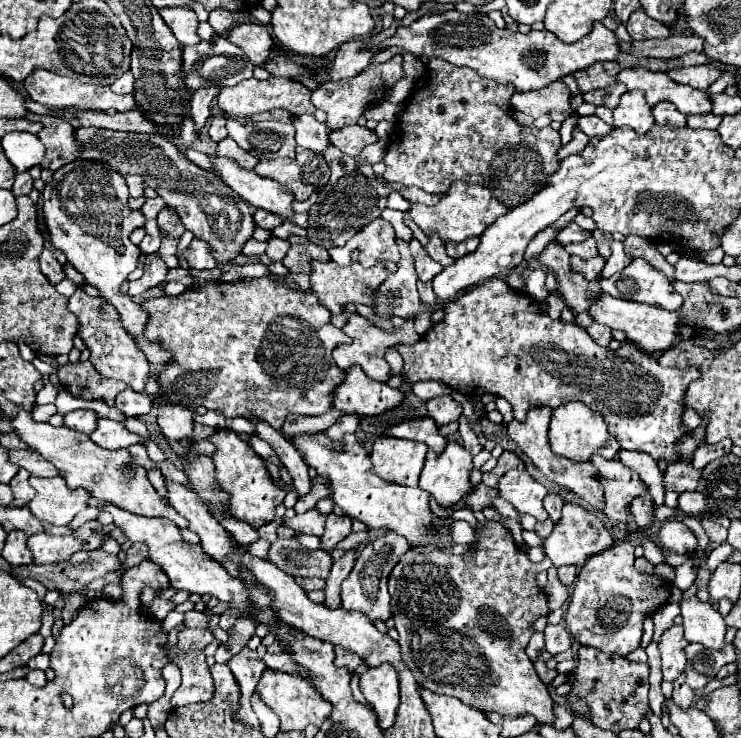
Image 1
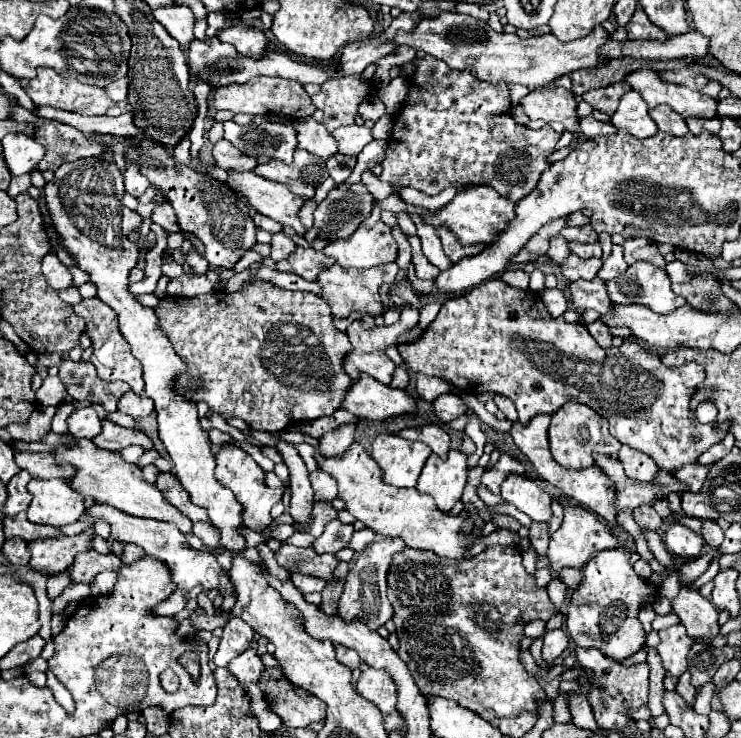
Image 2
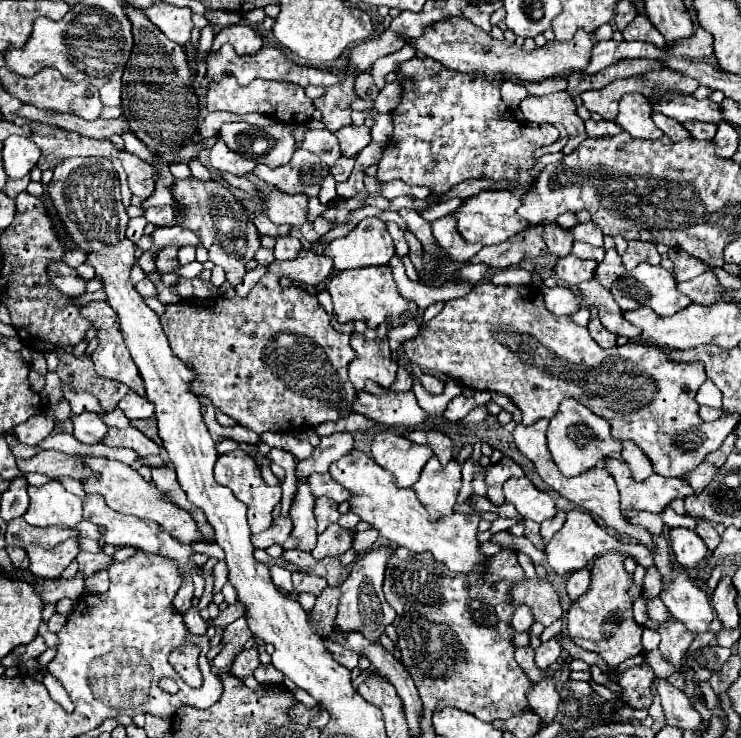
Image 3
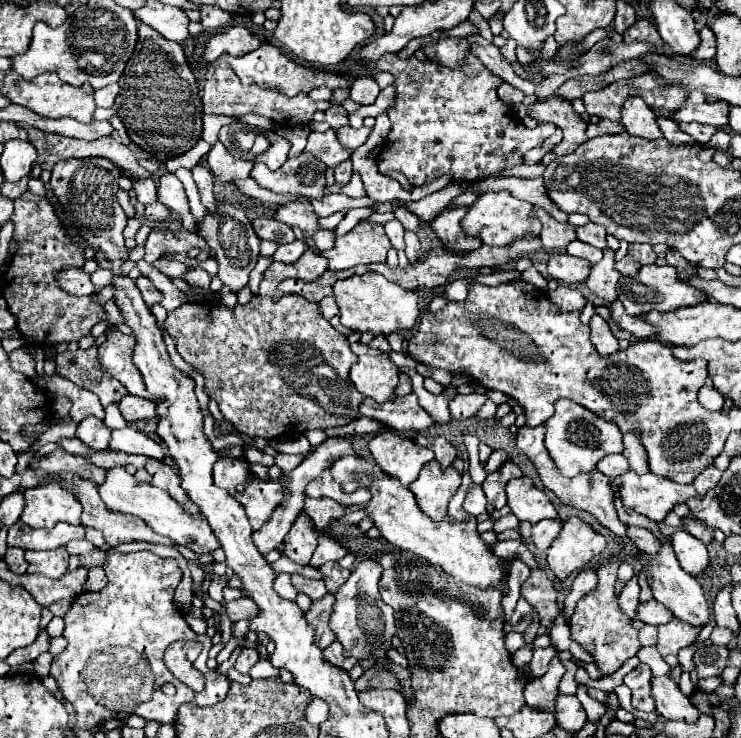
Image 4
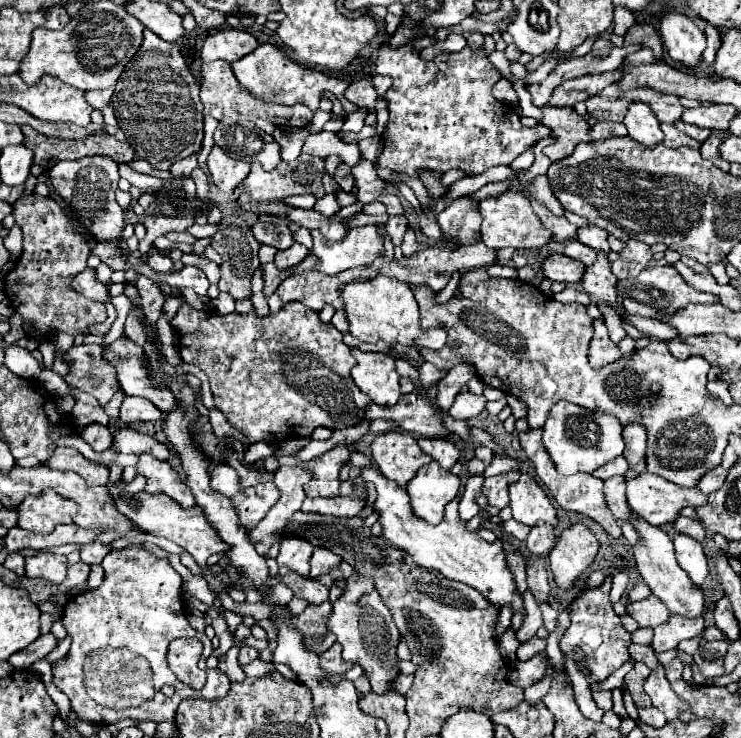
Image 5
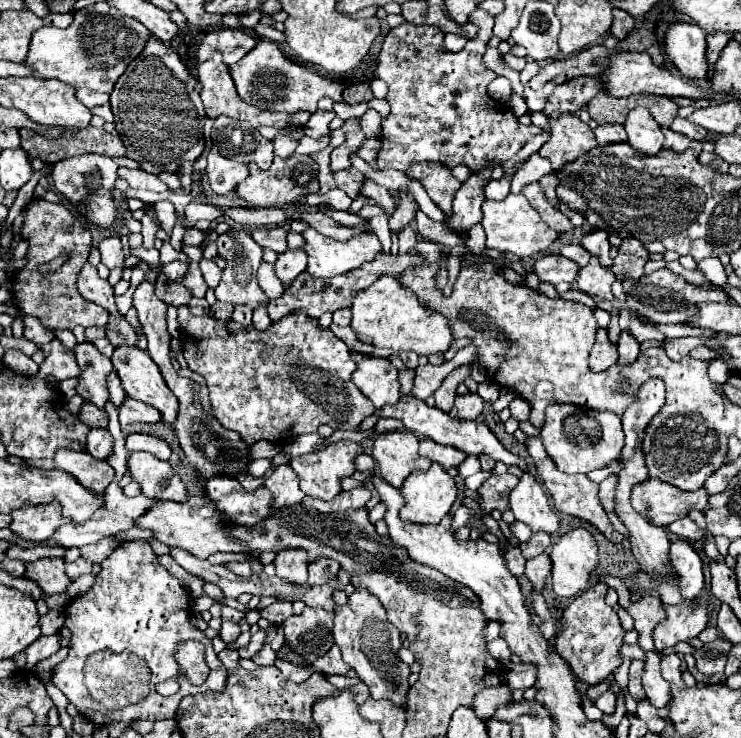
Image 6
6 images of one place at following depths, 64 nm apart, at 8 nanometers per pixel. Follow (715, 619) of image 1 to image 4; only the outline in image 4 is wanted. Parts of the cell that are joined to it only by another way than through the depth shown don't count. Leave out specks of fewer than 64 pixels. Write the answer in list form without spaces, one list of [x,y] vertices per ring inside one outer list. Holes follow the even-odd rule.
[[[658,536],[662,540],[662,548],[660,548],[660,554],[658,558],[646,554],[644,560],[650,564],[652,568],[652,592],[654,592],[654,598],[658,602],[662,602],[678,620],[682,622],[688,622],[690,626],[706,626],[710,622],[710,608],[708,608],[708,600],[704,596],[704,590],[700,586],[700,582],[686,574],[682,570],[682,566],[678,566],[678,560],[674,556],[674,550],[672,550],[672,544],[666,536]]]

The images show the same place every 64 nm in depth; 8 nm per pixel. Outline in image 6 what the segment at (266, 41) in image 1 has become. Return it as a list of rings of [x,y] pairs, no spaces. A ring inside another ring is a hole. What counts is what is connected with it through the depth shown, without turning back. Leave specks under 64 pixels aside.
[[[222,28],[214,30],[204,36],[200,48],[198,48],[198,62],[204,62],[210,58],[214,52],[220,52],[224,56],[224,62],[230,66],[238,62],[242,56],[246,56],[252,48],[256,46],[256,38],[248,36],[242,30],[232,30],[232,28]]]

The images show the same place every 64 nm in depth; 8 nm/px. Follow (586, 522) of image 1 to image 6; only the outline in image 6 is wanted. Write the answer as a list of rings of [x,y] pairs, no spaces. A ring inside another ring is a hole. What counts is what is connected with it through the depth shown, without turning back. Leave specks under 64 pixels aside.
[[[578,526],[566,532],[550,552],[552,588],[558,596],[574,596],[588,586],[590,574],[598,564],[598,546],[592,534]]]

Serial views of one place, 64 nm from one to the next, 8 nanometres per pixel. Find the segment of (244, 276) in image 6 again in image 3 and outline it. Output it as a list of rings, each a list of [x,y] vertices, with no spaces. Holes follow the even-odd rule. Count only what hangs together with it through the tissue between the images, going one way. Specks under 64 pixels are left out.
[[[194,176],[190,178],[176,178],[170,186],[170,192],[176,200],[176,220],[182,228],[192,230],[200,242],[206,246],[210,262],[226,270],[226,280],[236,286],[242,282],[246,274],[246,262],[254,258],[254,252],[260,248],[258,230],[244,210],[242,202],[238,202],[230,190],[216,180],[198,180]]]

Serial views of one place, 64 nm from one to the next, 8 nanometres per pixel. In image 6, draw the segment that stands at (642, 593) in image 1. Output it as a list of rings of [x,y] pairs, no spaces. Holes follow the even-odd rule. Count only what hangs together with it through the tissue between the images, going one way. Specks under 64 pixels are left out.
[[[594,584],[584,590],[562,614],[564,630],[556,638],[556,652],[570,664],[574,674],[586,684],[604,682],[620,664],[620,648],[624,644],[626,630],[620,626],[616,612],[606,604],[606,584]]]

